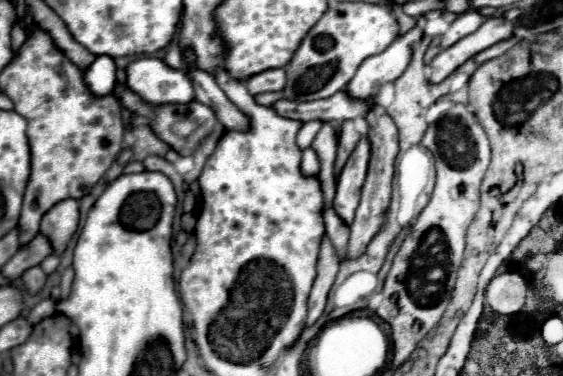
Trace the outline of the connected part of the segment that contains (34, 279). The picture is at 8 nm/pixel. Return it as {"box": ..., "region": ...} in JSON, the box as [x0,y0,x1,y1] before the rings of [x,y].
{"box":[22,266,46,292],"region":[[[32,266],[22,274],[22,280],[24,280],[24,288],[28,292],[38,292],[46,282],[46,274],[40,266]]]}

